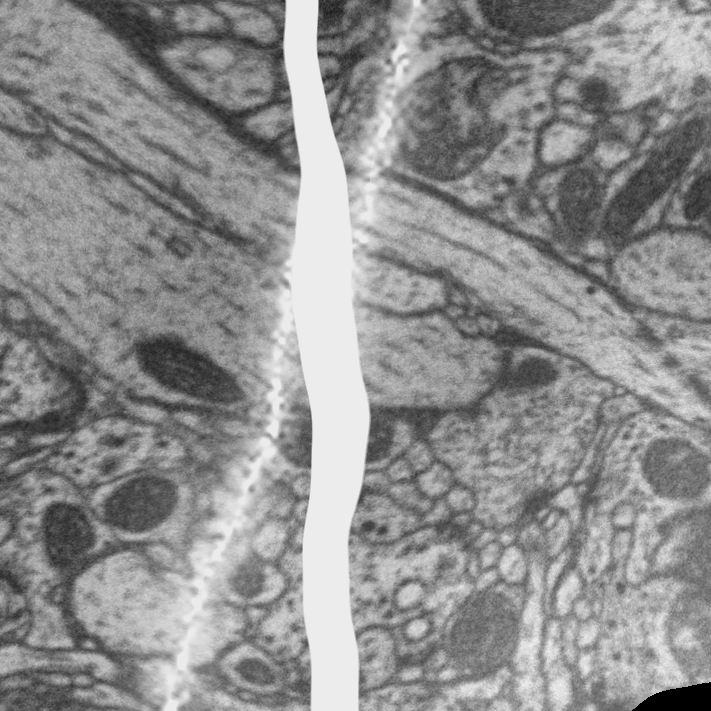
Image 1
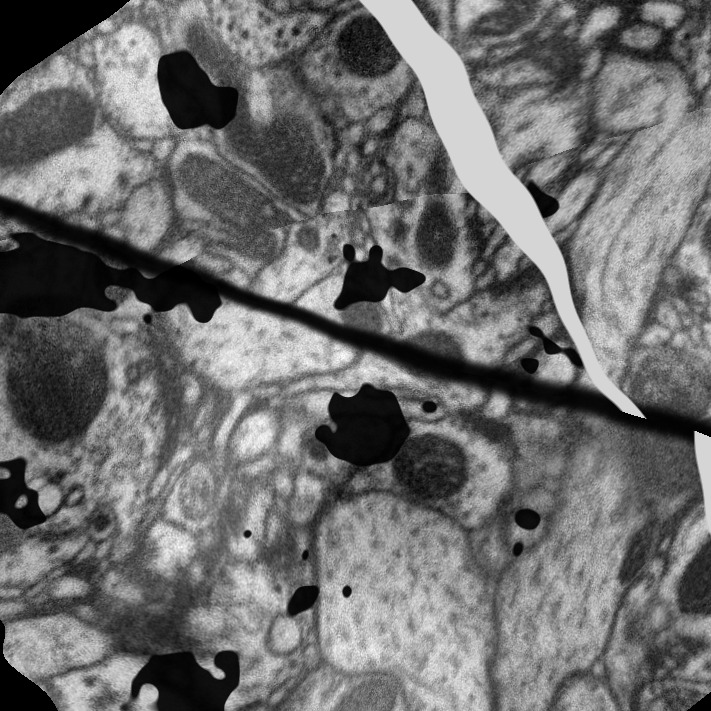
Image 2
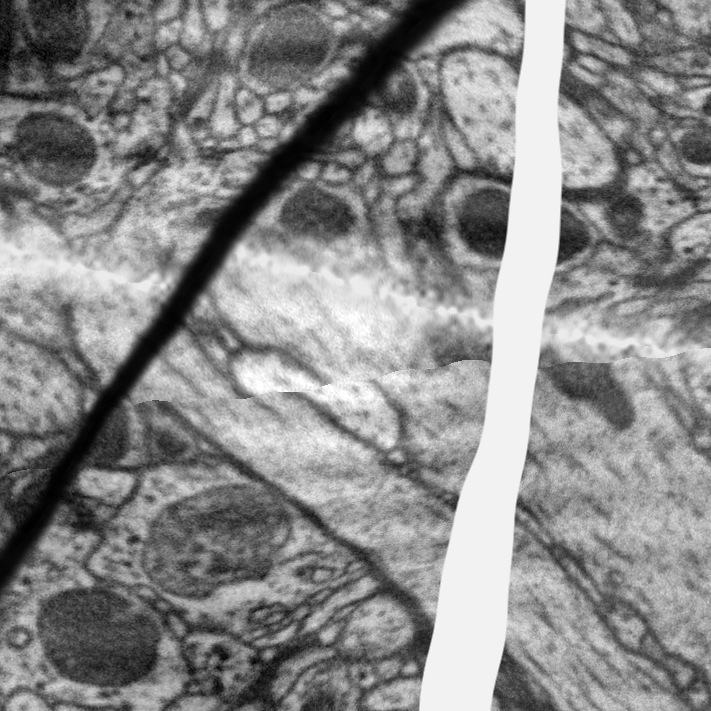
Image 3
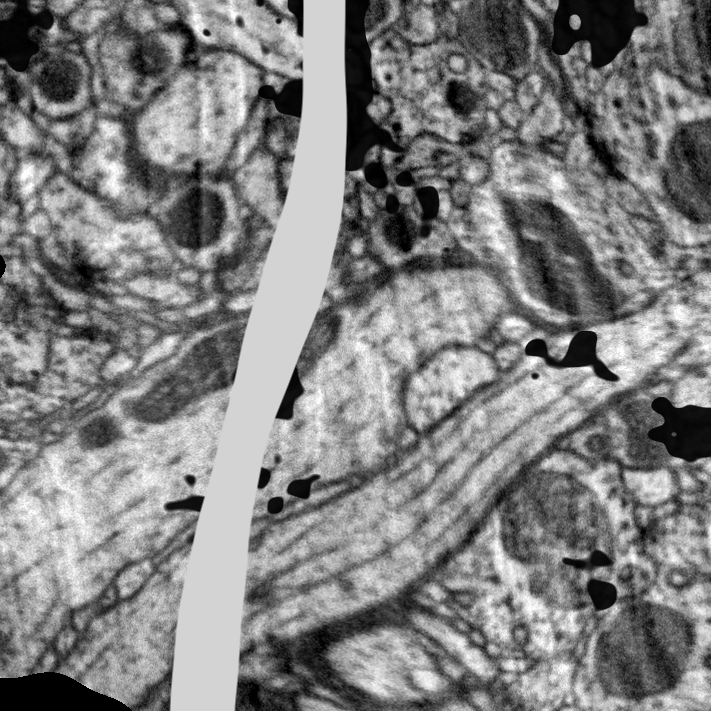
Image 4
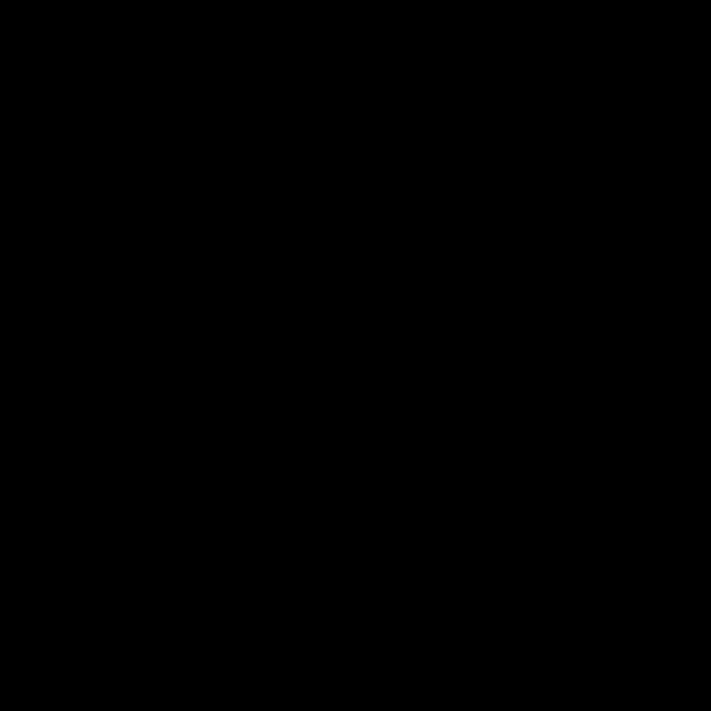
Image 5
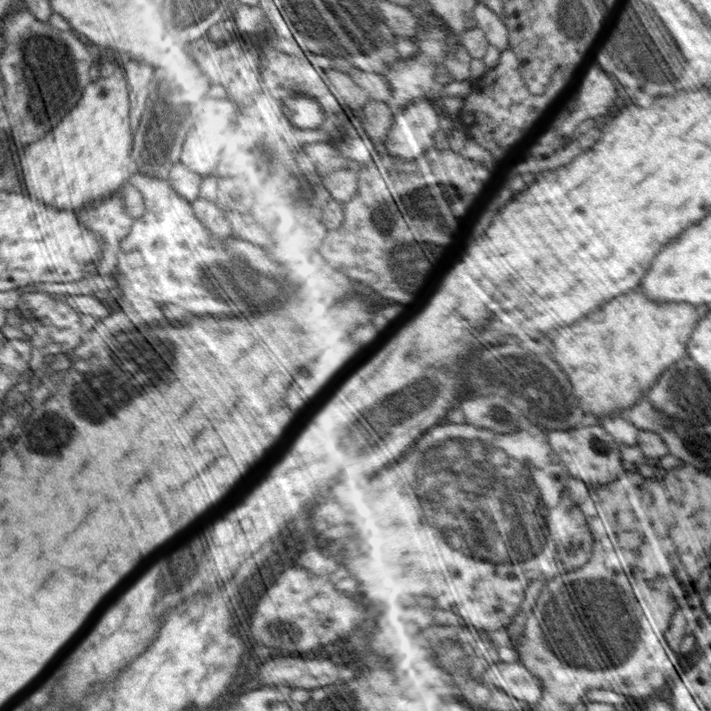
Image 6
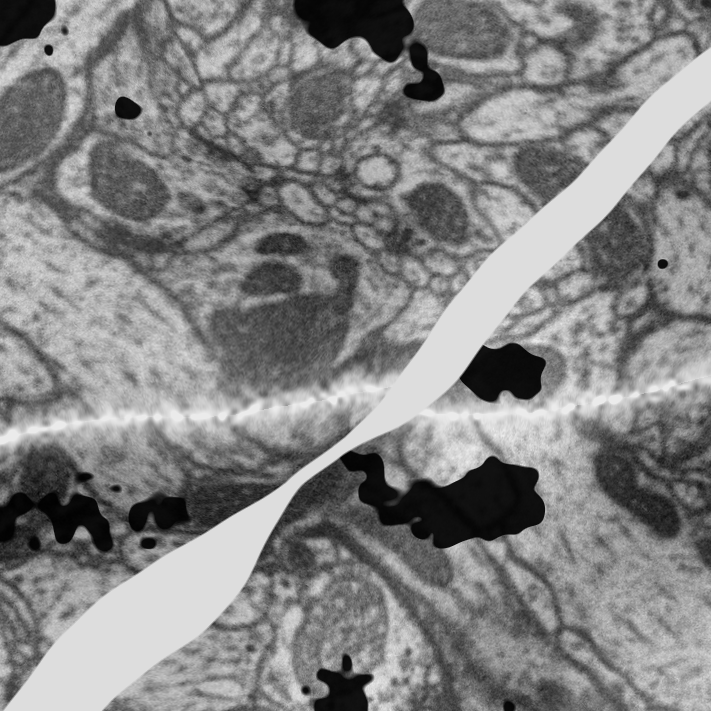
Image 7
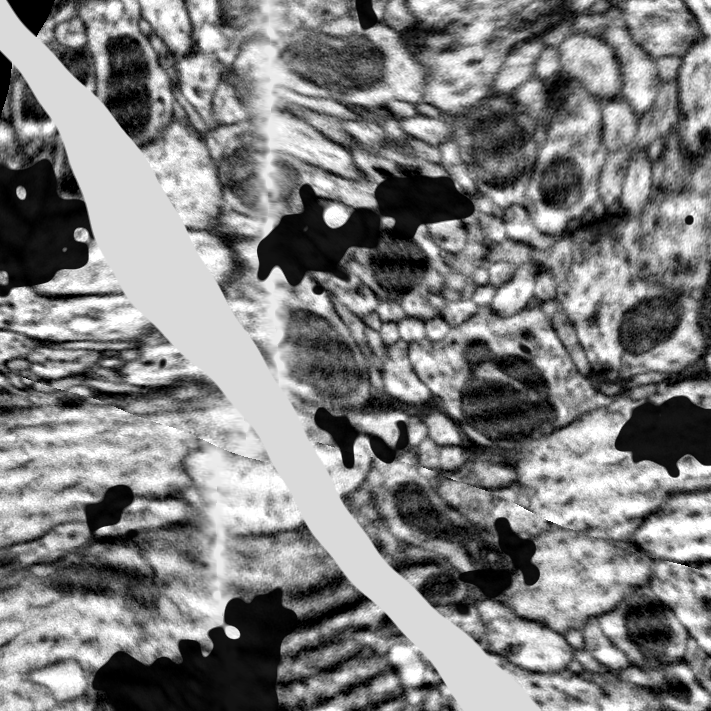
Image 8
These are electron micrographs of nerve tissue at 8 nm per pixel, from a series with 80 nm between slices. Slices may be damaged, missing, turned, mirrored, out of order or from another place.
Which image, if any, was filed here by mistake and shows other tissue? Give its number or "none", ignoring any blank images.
2

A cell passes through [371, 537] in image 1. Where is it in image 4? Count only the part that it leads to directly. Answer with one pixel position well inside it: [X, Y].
[425, 150]

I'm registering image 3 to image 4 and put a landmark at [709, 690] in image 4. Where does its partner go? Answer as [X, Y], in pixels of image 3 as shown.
[16, 673]

